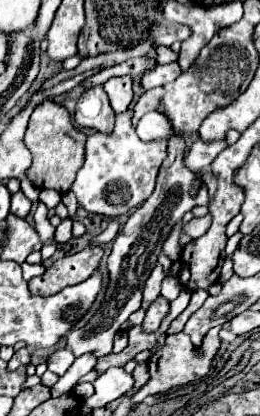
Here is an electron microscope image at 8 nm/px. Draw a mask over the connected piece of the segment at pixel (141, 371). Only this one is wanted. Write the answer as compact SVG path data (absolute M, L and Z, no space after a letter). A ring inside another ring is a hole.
M147 364L137 365L132 375L134 378L134 387L130 389L130 393L136 393L136 391L138 391L138 387L140 387L140 385L144 385L144 383L146 383L150 378Z

